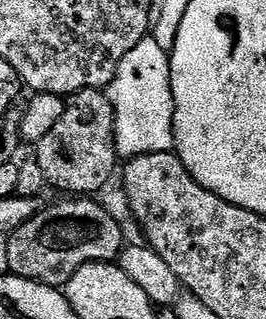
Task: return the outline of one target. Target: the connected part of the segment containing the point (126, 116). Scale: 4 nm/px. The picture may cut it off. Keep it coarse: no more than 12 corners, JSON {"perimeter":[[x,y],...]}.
{"perimeter":[[144,39],[105,90],[120,158],[175,148],[171,58]]}

